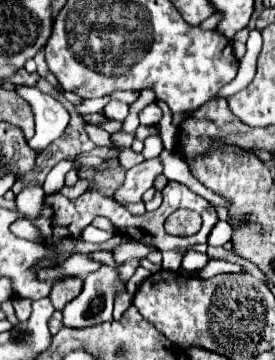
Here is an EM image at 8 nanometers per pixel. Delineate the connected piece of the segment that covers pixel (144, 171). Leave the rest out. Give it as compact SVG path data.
M158 157L150 159L150 161L142 161L140 165L126 171L126 181L112 195L112 199L120 205L142 201L142 195L152 187L154 177L160 175L160 173L162 173L162 163L160 163Z

